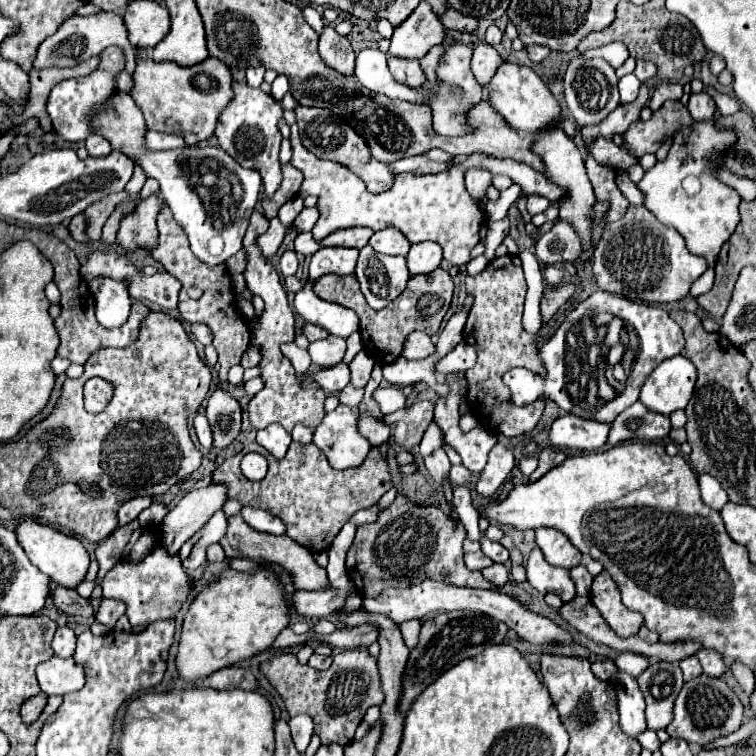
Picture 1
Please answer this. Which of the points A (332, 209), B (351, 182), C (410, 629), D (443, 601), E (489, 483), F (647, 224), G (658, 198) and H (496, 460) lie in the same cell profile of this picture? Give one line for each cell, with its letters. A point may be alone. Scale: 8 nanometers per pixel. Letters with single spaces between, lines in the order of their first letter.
A B
C
D
E H
F
G

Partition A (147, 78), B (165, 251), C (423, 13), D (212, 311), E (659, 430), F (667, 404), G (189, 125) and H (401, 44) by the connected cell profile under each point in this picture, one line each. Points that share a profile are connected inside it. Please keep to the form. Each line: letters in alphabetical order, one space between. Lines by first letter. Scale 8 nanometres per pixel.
A G
B D
C H
E
F

